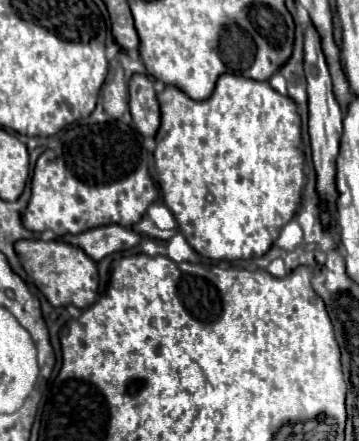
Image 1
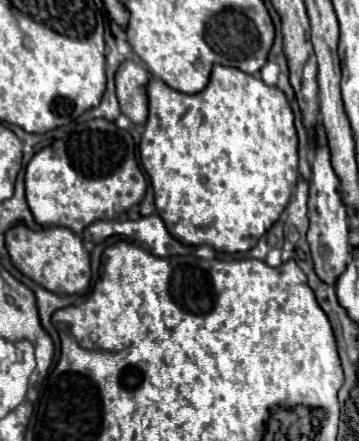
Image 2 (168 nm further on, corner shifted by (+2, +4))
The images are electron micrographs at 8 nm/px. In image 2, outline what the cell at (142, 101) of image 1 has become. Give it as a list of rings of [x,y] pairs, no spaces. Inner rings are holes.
[[[124,60],[116,70],[114,82],[120,110],[134,124],[144,124],[148,118],[148,98],[146,98],[148,80],[150,80],[148,70],[132,60]]]

